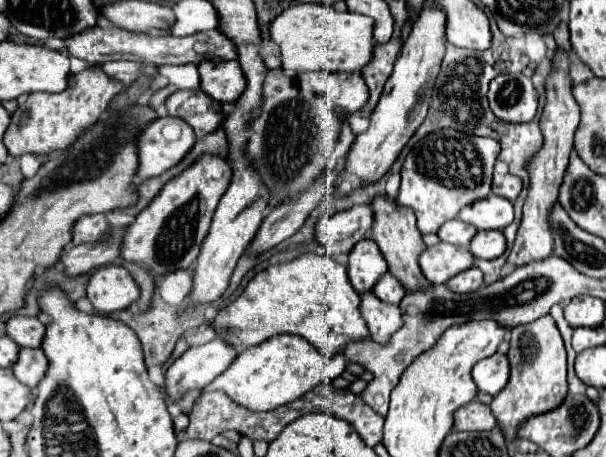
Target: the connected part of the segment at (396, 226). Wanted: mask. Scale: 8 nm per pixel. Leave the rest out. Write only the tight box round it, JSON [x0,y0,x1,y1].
[371,197,429,291]

